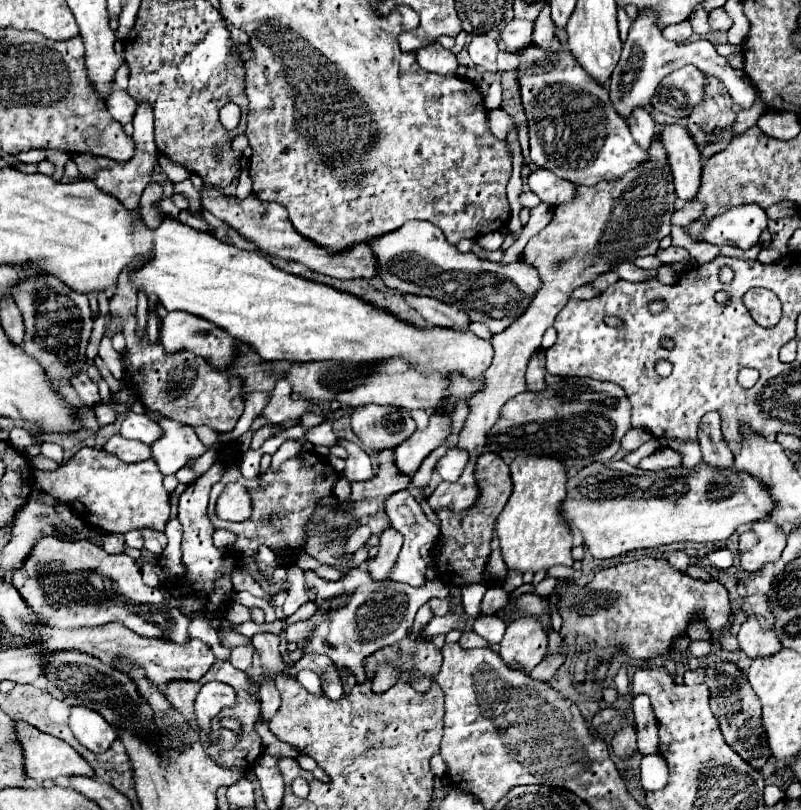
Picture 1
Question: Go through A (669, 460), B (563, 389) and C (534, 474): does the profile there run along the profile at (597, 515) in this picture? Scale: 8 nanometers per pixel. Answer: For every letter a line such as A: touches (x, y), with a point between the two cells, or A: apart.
A: touches (658, 470)
B: touches (597, 461)
C: touches (561, 507)

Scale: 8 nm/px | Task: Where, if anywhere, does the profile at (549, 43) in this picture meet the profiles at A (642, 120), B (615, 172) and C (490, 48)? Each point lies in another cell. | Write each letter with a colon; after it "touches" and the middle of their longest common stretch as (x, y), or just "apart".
A: apart
B: touches (545, 49)
C: apart

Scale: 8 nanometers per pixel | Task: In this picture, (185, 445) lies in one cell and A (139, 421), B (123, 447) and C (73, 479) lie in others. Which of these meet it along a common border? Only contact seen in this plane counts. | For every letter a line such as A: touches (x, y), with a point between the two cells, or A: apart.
A: touches (160, 427)
B: touches (151, 451)
C: touches (157, 466)

